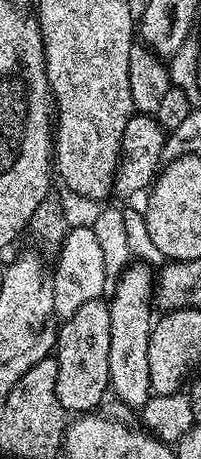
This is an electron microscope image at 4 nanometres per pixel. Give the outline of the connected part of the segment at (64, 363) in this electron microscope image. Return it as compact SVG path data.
M104 299L87 302L71 318L60 321L55 359L55 394L59 394L59 406L67 414L89 414L100 409L97 407L104 402L105 392L107 396L110 391L111 370L111 314Z

